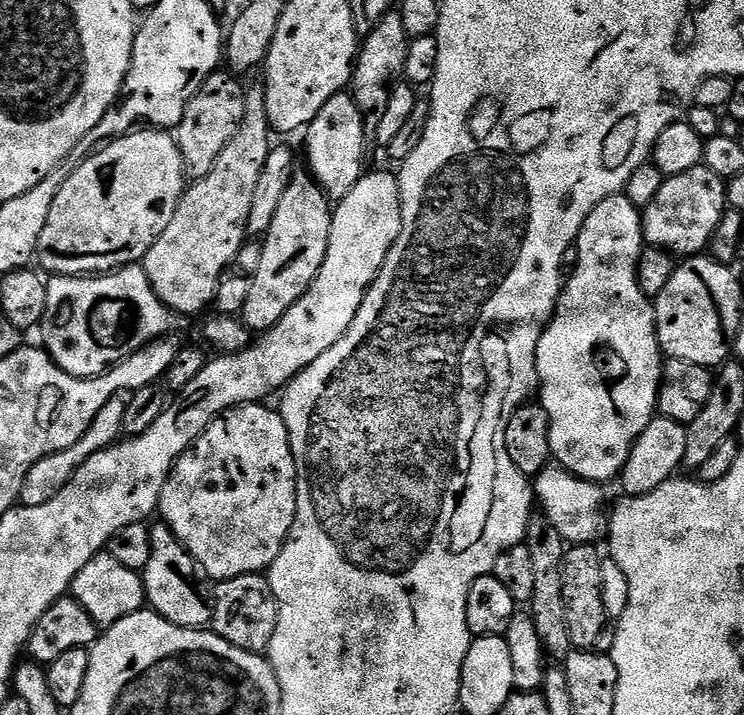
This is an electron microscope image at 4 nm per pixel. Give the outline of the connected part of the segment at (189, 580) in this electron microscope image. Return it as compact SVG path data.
M156 522L151 525L151 529L152 553L142 573L144 595L151 611L179 628L207 629L212 622L209 577L205 576L200 563L184 549L180 539L169 530L167 524Z

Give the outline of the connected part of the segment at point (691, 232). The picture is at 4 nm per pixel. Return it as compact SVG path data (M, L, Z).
M701 166L686 170L686 174L669 176L662 182L654 202L642 209L645 245L665 248L677 258L701 255L711 245L714 230L718 230L727 208L726 182L714 170Z

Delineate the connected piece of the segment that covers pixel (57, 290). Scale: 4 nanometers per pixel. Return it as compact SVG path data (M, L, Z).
M126 264L107 274L87 276L52 276L47 281L46 310L40 319L38 332L44 335L42 341L52 361L66 374L75 376L101 376L112 365L122 362L138 351L143 344L158 340L173 331L177 317L172 309L156 297L150 286L150 278L140 264Z

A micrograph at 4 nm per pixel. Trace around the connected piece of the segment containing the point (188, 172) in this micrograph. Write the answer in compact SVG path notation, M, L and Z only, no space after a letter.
M217 70L202 82L198 94L190 98L186 110L182 114L182 122L174 129L176 145L182 154L184 175L195 182L206 178L210 170L214 170L214 162L218 162L218 154L226 150L230 138L238 134L238 126L242 126L242 114L246 114L245 85L240 85L241 77L228 70Z

